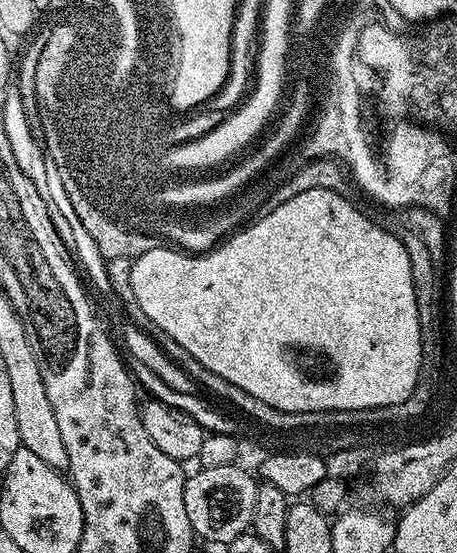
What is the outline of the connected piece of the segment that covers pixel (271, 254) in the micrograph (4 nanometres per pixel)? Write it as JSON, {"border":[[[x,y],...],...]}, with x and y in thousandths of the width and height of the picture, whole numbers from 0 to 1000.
{"border":[[[672,342],[637,363],[595,376],[562,401],[543,405],[521,425],[495,430],[462,454],[440,459],[407,458],[370,443],[346,443],[328,456],[291,468],[282,495],[282,514],[295,530],[295,544],[322,573],[374,608],[435,660],[479,675],[488,689],[523,696],[532,711],[567,718],[584,732],[619,743],[707,743],[707,741],[816,741],[821,736],[873,732],[906,703],[926,678],[921,590],[908,544],[908,523],[899,501],[899,472],[891,450],[858,416],[840,418],[825,403],[814,403],[790,382],[779,382],[746,345],[724,342]]]}

